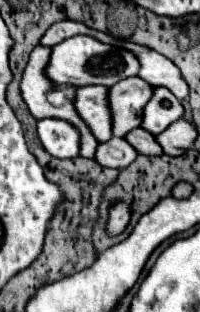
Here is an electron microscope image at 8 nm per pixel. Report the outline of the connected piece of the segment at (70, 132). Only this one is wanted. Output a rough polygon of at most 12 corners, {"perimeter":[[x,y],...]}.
{"perimeter":[[56,118],[36,124],[54,158],[78,156],[78,130]]}

